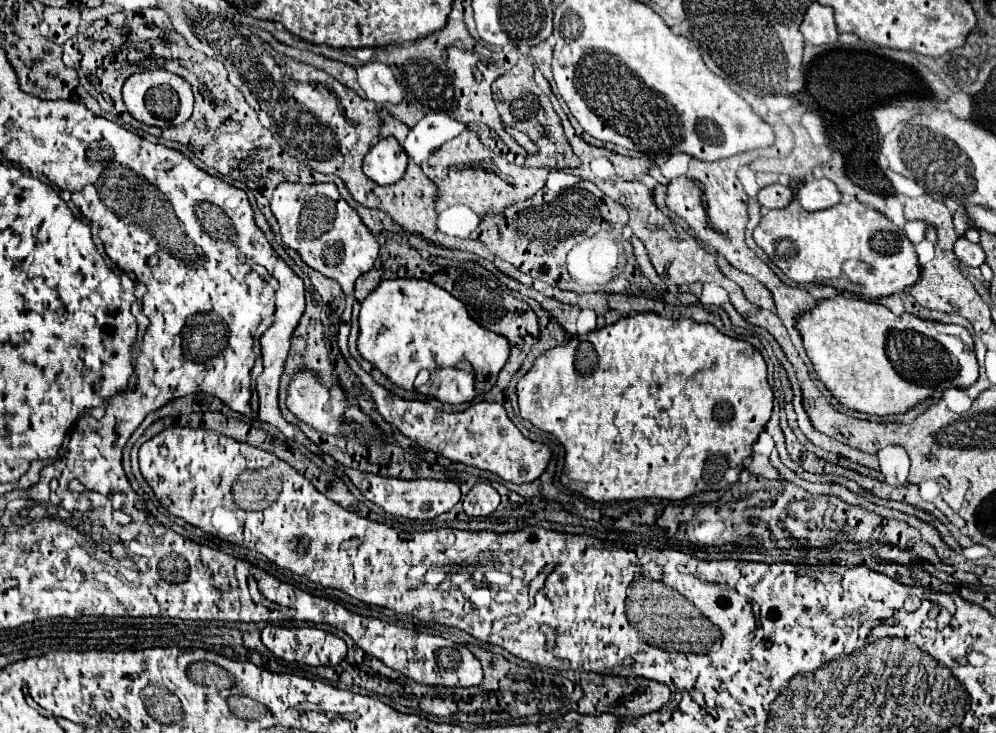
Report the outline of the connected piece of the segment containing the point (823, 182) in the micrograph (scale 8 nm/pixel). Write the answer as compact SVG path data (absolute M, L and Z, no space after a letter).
M813 179L799 187L797 201L807 211L823 211L841 201L841 193L829 179Z

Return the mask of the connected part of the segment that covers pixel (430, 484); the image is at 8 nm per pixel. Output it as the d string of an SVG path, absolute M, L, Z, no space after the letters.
M345 467L347 477L359 487L359 491L373 501L375 505L383 507L391 515L409 517L409 519L433 519L445 511L449 511L453 505L461 500L461 490L453 481L437 481L437 479L395 479L395 477L381 477L373 473L363 473L357 469Z

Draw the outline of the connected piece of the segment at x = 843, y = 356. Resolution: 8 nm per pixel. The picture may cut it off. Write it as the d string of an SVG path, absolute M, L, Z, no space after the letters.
M837 295L833 299L823 299L811 313L801 315L797 329L803 337L807 355L813 361L825 387L839 399L841 405L861 413L907 413L925 399L941 395L945 389L967 389L979 379L979 363L975 359L973 337L961 325L923 321L909 313L897 317L883 305L867 303L857 297Z

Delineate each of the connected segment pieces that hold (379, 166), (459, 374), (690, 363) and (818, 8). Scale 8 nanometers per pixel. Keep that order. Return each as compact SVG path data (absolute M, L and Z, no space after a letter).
M381 139L377 145L369 149L363 159L363 173L371 177L377 185L393 185L397 183L407 169L407 153L393 139Z
M381 281L361 303L357 351L397 387L411 391L421 369L431 373L425 395L441 403L469 403L487 393L509 359L505 337L477 325L465 305L431 281Z
M637 313L633 317L623 317L613 325L591 331L587 335L579 335L559 347L549 349L541 357L535 359L529 373L517 383L519 397L519 415L531 421L535 427L555 435L565 447L565 467L561 473L561 483L591 501L607 503L607 501L635 501L635 499L669 499L683 501L687 497L705 493L705 491L721 491L739 481L739 473L743 469L743 461L751 455L751 445L757 441L759 433L765 429L771 419L773 409L773 393L767 383L767 365L761 353L741 339L731 339L719 333L709 323L695 323L691 319L665 319L655 313Z
M813 1L811 7L807 9L799 31L803 33L805 41L811 43L811 45L833 47L837 44L837 29L835 29L831 7L819 5L817 1Z

